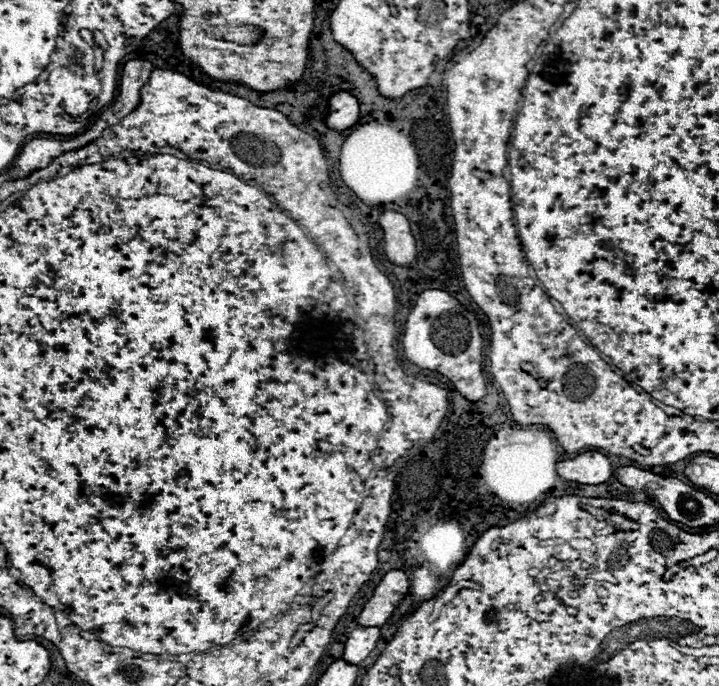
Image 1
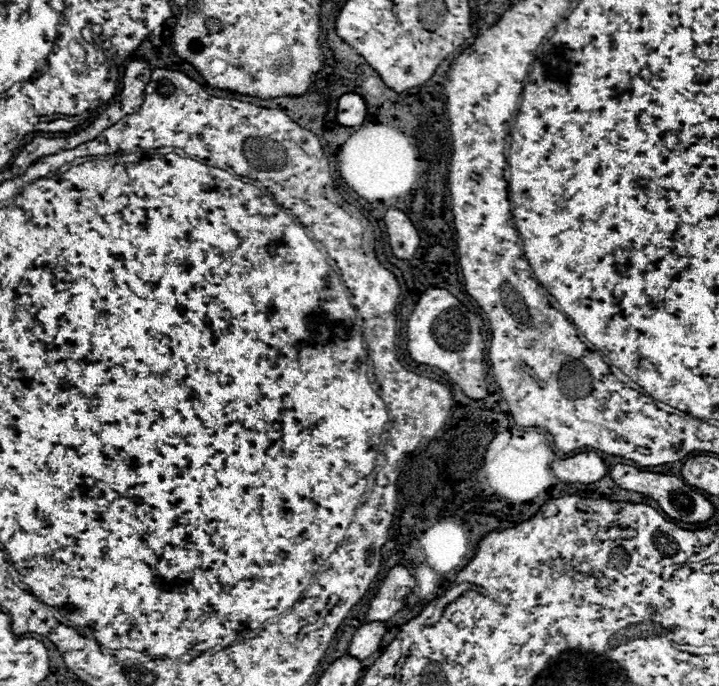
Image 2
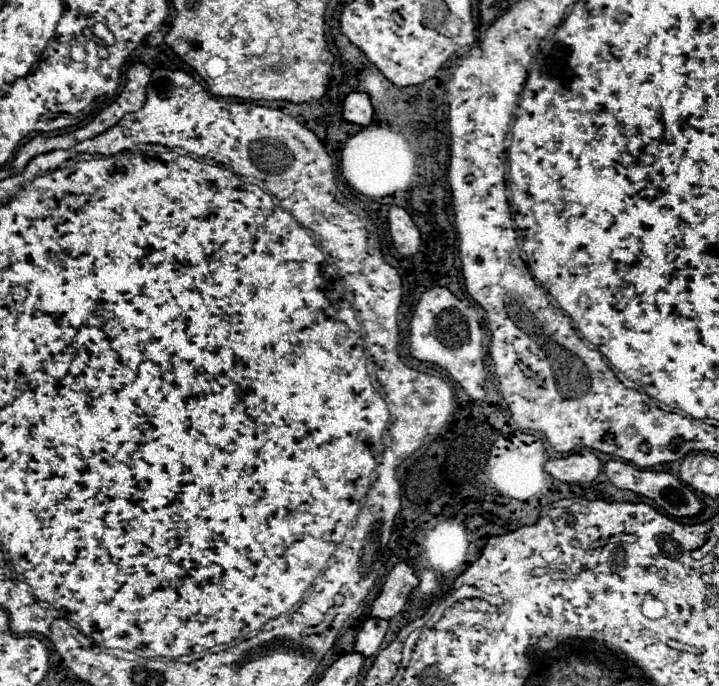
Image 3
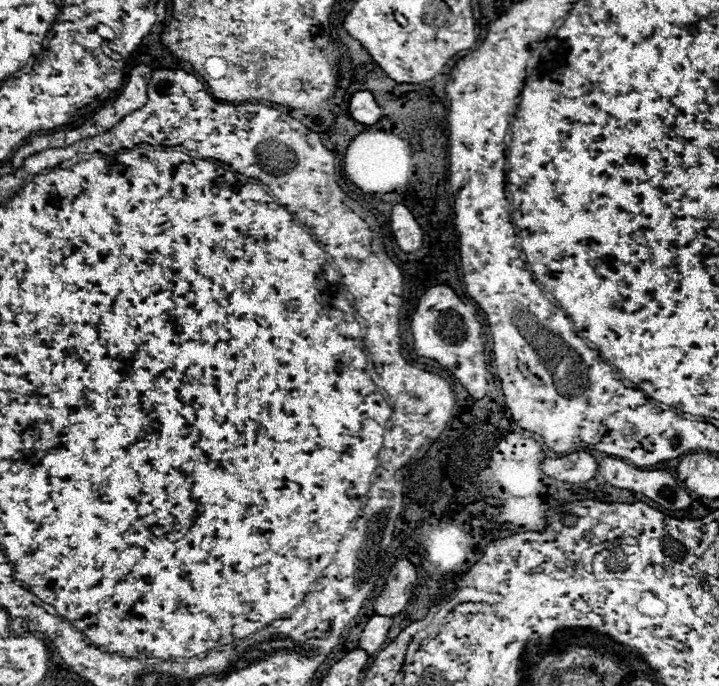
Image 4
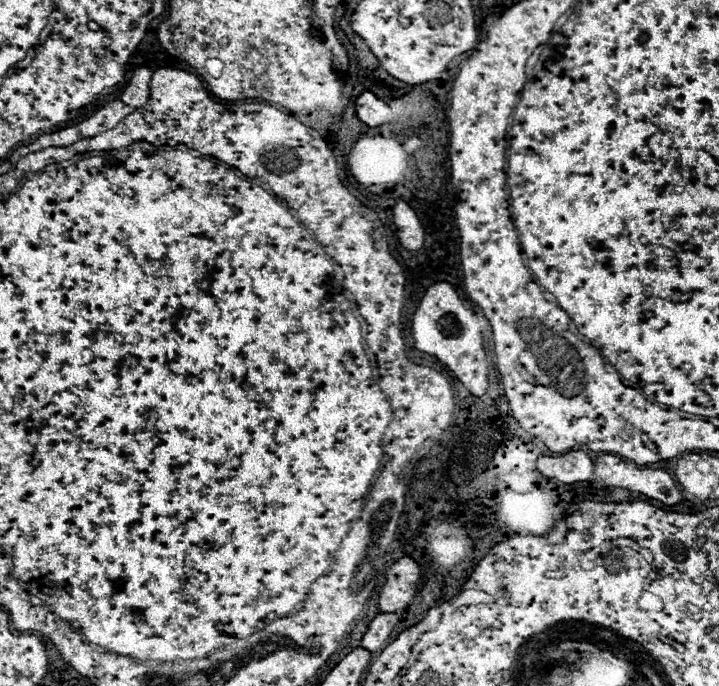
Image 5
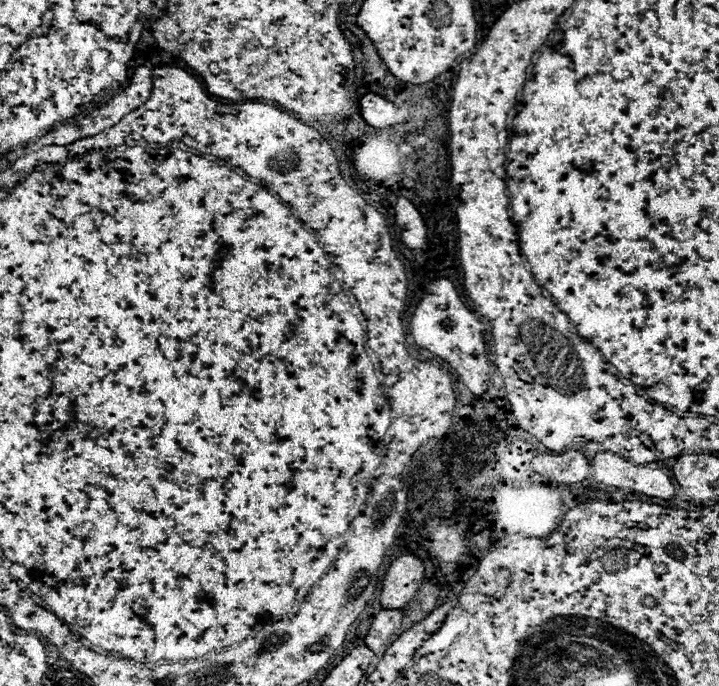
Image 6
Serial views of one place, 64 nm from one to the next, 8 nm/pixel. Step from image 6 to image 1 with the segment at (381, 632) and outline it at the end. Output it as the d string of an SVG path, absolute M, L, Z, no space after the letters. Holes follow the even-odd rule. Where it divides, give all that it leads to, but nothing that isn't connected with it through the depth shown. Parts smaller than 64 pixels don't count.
M356 628L346 646L344 646L344 660L350 664L360 664L374 648L380 638L380 628Z

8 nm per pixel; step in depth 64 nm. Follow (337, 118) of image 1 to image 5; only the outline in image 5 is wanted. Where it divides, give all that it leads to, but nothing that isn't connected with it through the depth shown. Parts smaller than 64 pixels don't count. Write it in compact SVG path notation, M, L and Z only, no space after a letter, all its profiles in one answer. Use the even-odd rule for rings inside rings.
M364 92L356 98L356 116L368 126L376 126L376 124L380 126L392 120L390 106L380 98L376 98L376 94L372 92Z

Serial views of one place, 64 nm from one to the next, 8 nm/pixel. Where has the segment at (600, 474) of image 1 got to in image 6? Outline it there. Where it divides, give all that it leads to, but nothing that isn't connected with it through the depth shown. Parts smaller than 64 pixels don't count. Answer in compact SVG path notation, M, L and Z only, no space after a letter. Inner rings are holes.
M568 450L562 454L538 454L532 460L532 470L538 474L546 474L548 478L560 484L582 482L590 472L588 458L580 452Z

